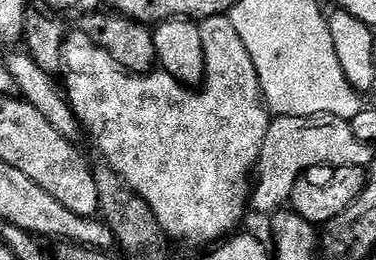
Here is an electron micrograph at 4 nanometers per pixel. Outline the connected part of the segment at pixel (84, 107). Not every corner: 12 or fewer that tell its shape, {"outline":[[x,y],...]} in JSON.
{"outline":[[231,16],[203,87],[76,33],[66,96],[169,238],[227,238],[270,114]]}

